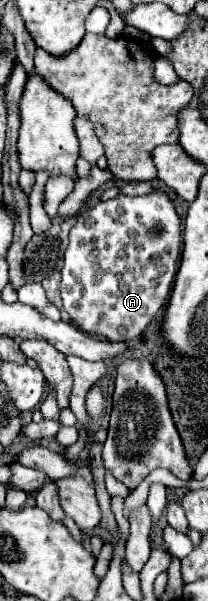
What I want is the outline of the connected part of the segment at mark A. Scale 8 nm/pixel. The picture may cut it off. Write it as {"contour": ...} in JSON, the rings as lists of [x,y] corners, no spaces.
{"contour":[[[153,191],[145,197],[121,195],[109,201],[99,201],[83,215],[77,215],[77,223],[69,233],[69,245],[61,269],[63,309],[85,333],[107,341],[131,341],[145,331],[159,309],[169,301],[179,255],[181,221],[171,199],[163,191]]]}

